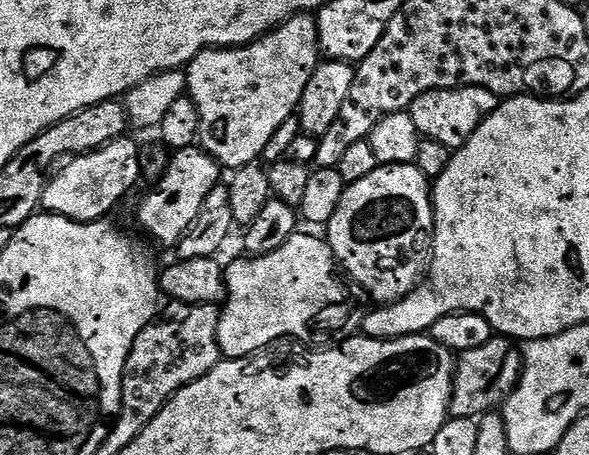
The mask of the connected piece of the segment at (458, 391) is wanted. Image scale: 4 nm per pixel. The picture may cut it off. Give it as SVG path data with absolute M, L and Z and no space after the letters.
M494 335L482 347L466 351L456 357L456 378L452 388L452 402L448 408L452 417L479 419L485 413L499 410L516 389L520 373L524 370L524 358L517 342Z

